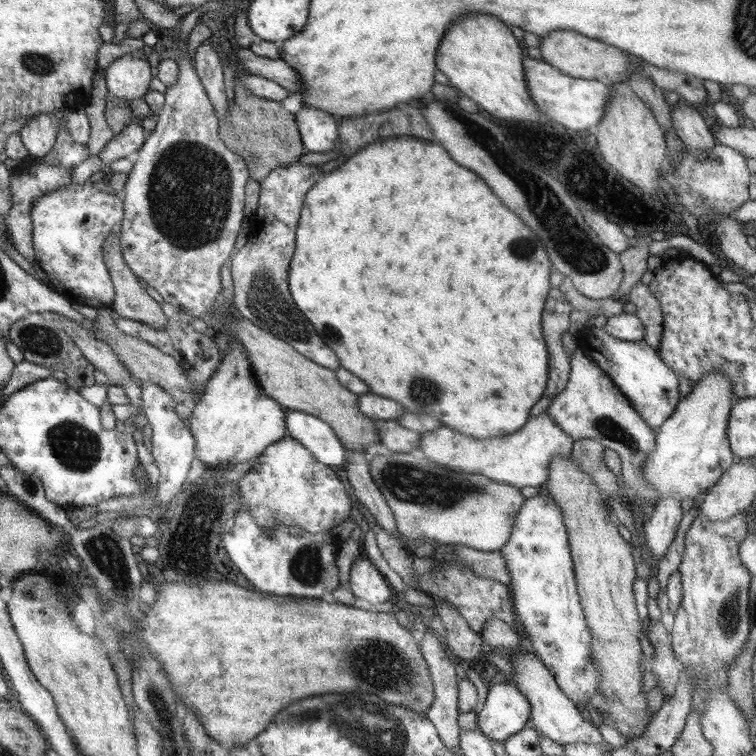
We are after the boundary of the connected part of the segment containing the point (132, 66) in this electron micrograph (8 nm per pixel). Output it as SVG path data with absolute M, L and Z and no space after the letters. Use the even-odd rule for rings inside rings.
M139 50L126 54L105 69L107 92L128 105L144 98L150 91L152 68L142 52L144 51Z

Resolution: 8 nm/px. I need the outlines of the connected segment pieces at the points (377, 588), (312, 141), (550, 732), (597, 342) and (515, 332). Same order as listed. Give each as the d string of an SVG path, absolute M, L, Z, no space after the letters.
M358 556L351 565L348 589L356 598L368 601L370 604L384 604L392 596L392 588L386 578L376 570L370 560Z
M302 105L295 114L306 151L329 151L336 148L338 127L336 120L316 107Z
M527 653L514 656L510 659L514 670L513 682L524 693L531 703L531 720L536 730L542 732L543 736L560 745L568 744L601 744L604 742L599 728L592 725L589 717L578 706L572 702L556 683L555 673L541 661L536 654Z
M604 326L589 328L584 331L580 350L599 365L611 380L623 391L623 395L632 403L636 412L643 416L648 425L655 430L662 427L674 414L679 404L678 375L664 363L657 349L646 344L644 340L636 342L620 340L604 331Z
M404 136L404 137L392 137L386 139L384 142L378 142L378 144L368 144L366 148L362 148L360 152L352 155L352 158L348 158L340 168L336 168L334 172L323 173L323 178L312 187L312 192L308 191L308 204L304 204L304 220L300 222L300 232L295 232L295 236L300 236L300 240L295 240L296 260L292 260L288 269L288 284L289 291L295 299L295 303L298 305L300 311L304 316L308 316L308 320L312 320L314 328L318 330L318 334L322 336L324 343L328 347L332 348L339 356L340 364L362 379L366 385L369 386L370 393L374 393L389 399L392 399L402 406L406 407L406 412L414 414L430 414L440 418L442 425L453 428L458 432L464 433L464 435L475 439L494 439L499 436L511 435L513 432L519 431L530 419L530 410L532 406L542 398L542 394L547 390L547 382L550 378L550 354L548 354L548 348L546 348L546 340L544 340L544 334L542 334L542 312L544 312L544 304L547 302L548 292L551 292L552 286L550 286L550 274L552 274L552 262L550 253L547 251L547 245L540 239L539 236L534 234L532 228L526 226L518 216L517 213L508 210L498 195L491 189L487 181L479 175L460 164L456 164L452 160L452 156L447 152L447 149L438 142L425 141L416 137Z

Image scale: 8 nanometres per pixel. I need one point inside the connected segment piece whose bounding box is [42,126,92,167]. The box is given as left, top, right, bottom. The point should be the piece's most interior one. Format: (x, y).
(66, 152)

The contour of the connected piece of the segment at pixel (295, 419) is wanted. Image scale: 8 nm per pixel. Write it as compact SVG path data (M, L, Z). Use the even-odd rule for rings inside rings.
M288 409L287 434L299 440L316 460L328 467L343 466L347 460L346 445L335 429L311 413Z

